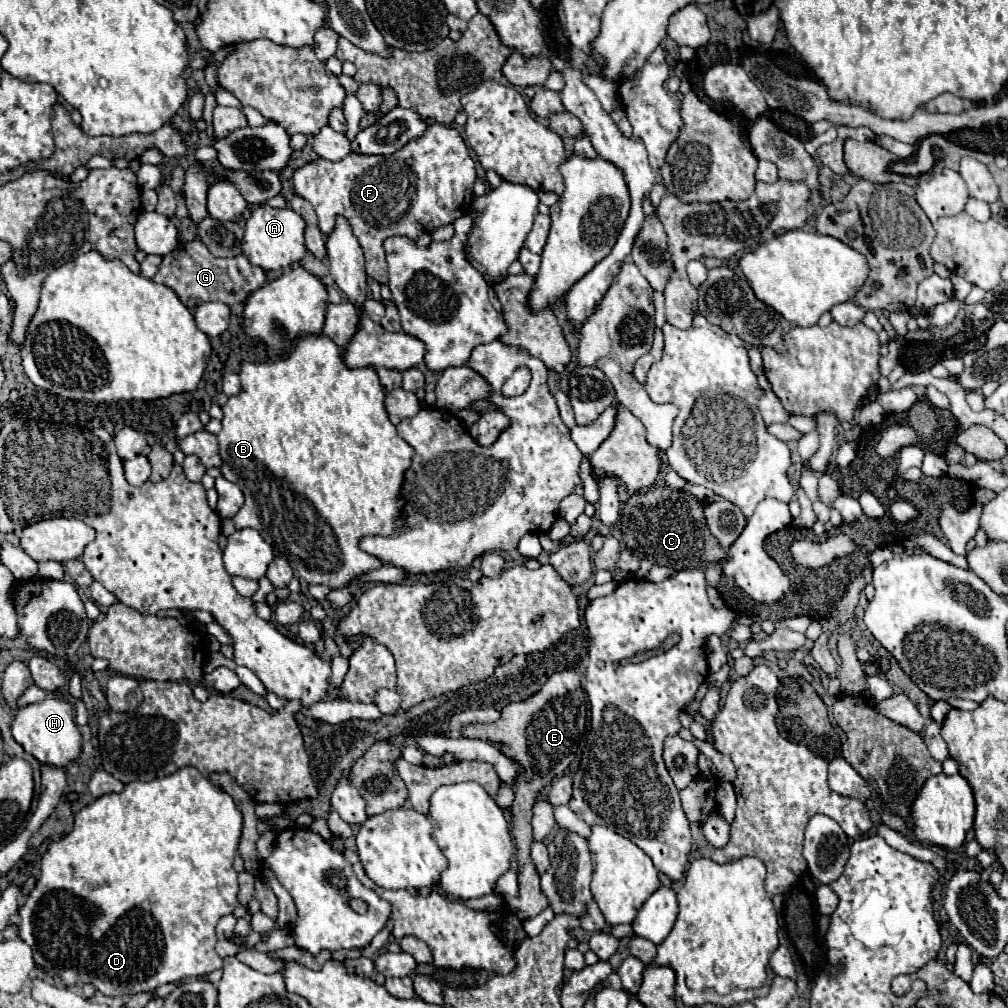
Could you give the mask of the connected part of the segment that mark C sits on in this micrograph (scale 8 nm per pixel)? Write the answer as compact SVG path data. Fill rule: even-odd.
M663 484L651 486L647 492L637 492L625 502L621 532L627 548L631 550L633 546L633 554L647 558L653 564L669 566L675 570L695 568L701 562L721 560L727 552L719 548L719 542L715 540L715 536L711 536L703 516L703 504L697 498L687 496L685 492L673 490Z

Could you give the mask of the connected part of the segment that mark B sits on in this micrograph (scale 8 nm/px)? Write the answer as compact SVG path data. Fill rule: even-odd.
M305 336L299 340L297 348L291 352L291 356L287 360L269 360L263 364L243 362L243 368L239 372L241 392L237 396L231 396L229 402L223 406L223 414L225 414L221 420L223 428L217 434L219 456L223 460L223 464L221 464L223 478L237 484L245 496L243 508L233 518L235 528L237 530L241 530L241 528L257 530L273 546L273 550L279 556L289 560L291 568L299 574L299 578L303 578L307 584L325 584L333 590L345 588L353 580L357 580L359 576L383 566L379 558L375 558L359 548L359 542L365 536L395 536L395 534L405 532L409 528L409 524L405 520L405 500L401 498L401 488L403 488L403 480L405 480L405 470L409 470L411 456L413 456L413 448L397 434L395 426L387 418L387 412L383 406L385 392L379 384L377 372L369 366L349 370L343 364L341 352L343 352L343 348L339 348L335 342L327 340L327 336Z

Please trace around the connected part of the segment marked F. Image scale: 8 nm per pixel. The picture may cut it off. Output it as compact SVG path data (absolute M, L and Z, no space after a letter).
M431 124L421 138L407 142L399 152L391 156L363 156L351 152L339 162L329 162L323 158L309 162L293 174L293 186L295 194L303 196L313 204L319 218L319 230L323 234L329 234L335 228L335 214L343 214L347 218L355 238L363 248L367 274L379 284L387 284L387 262L383 242L391 236L407 236L415 242L421 234L431 234L439 226L453 224L457 218L469 214L475 178L475 162L469 156L459 132L451 126Z

